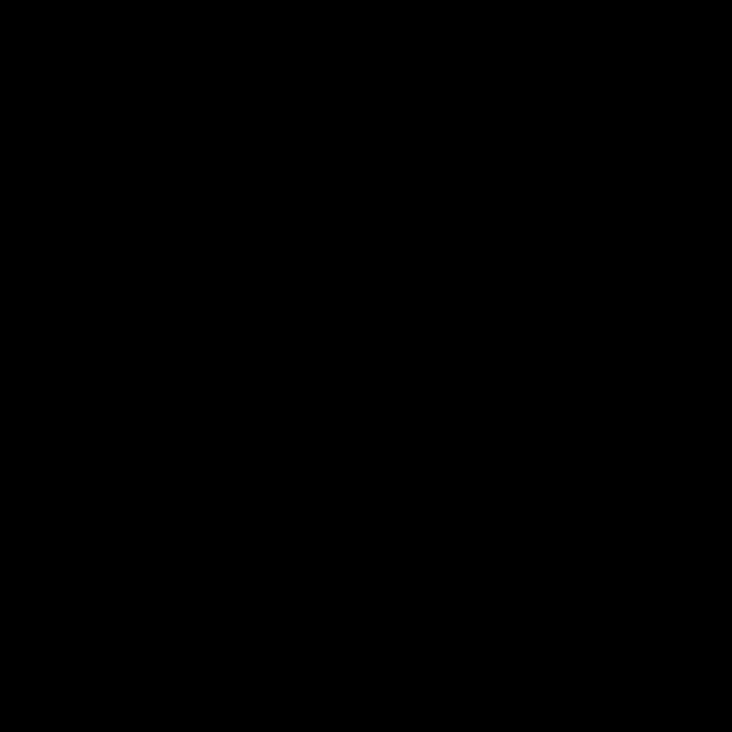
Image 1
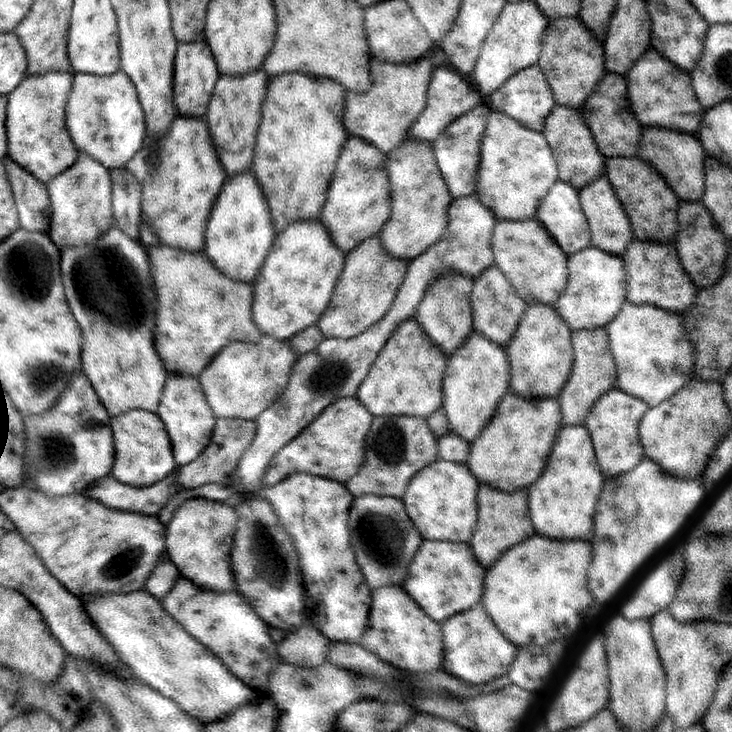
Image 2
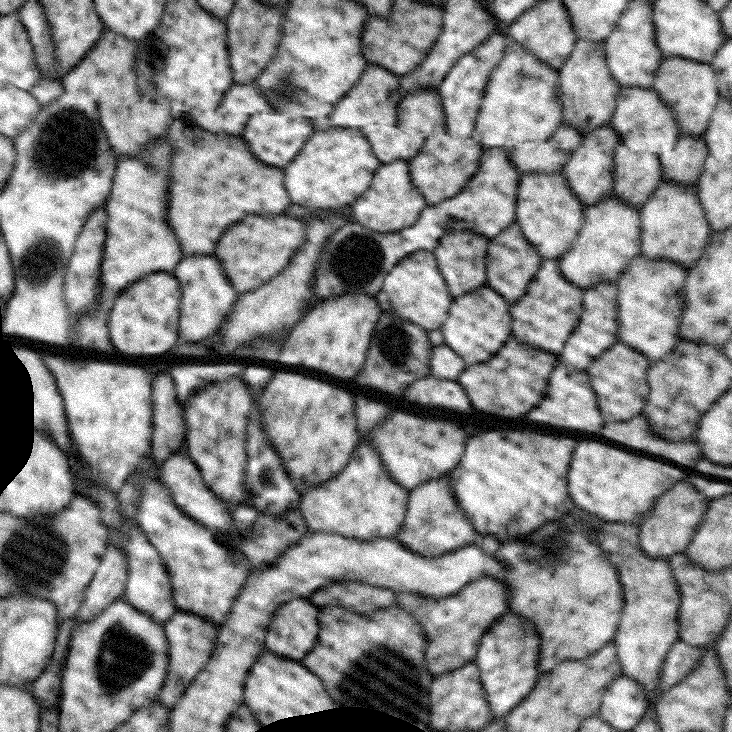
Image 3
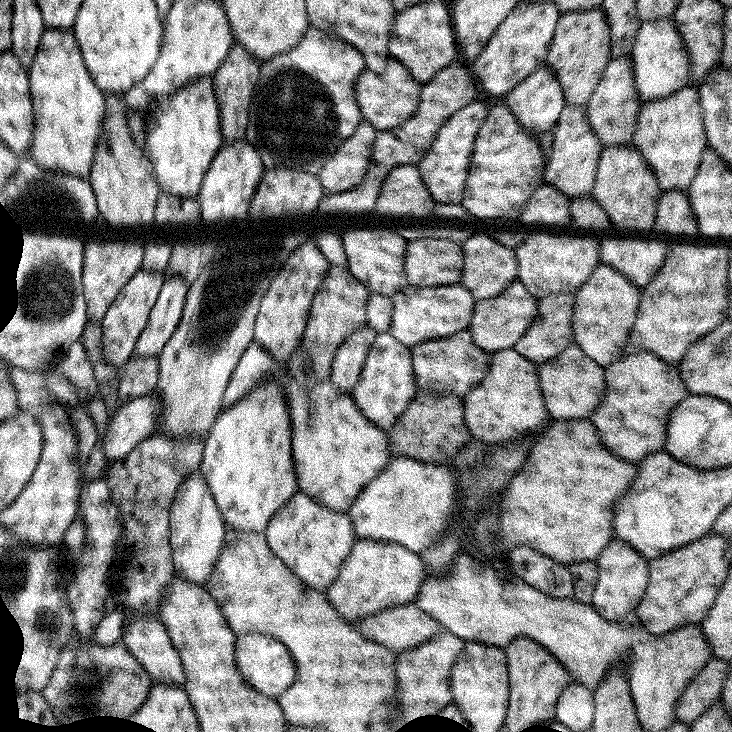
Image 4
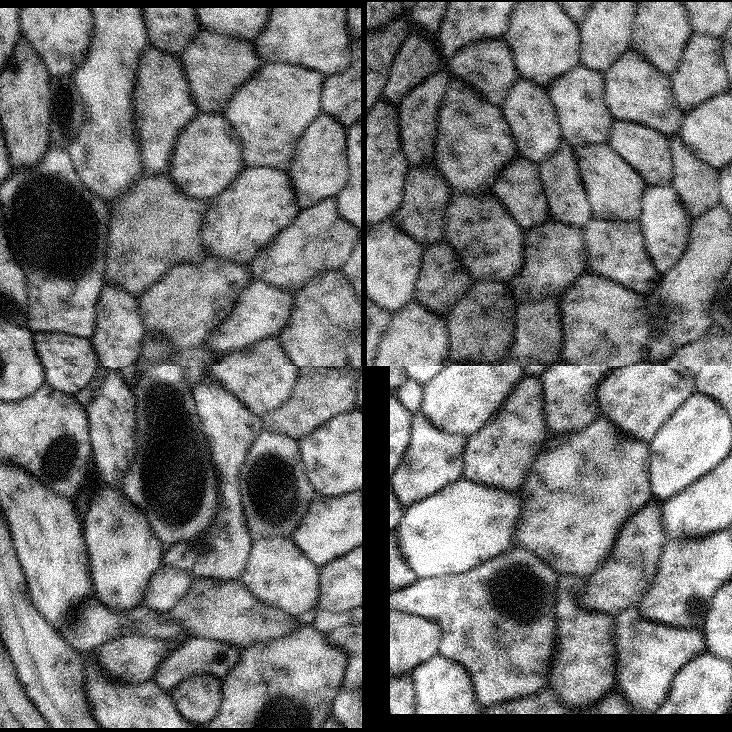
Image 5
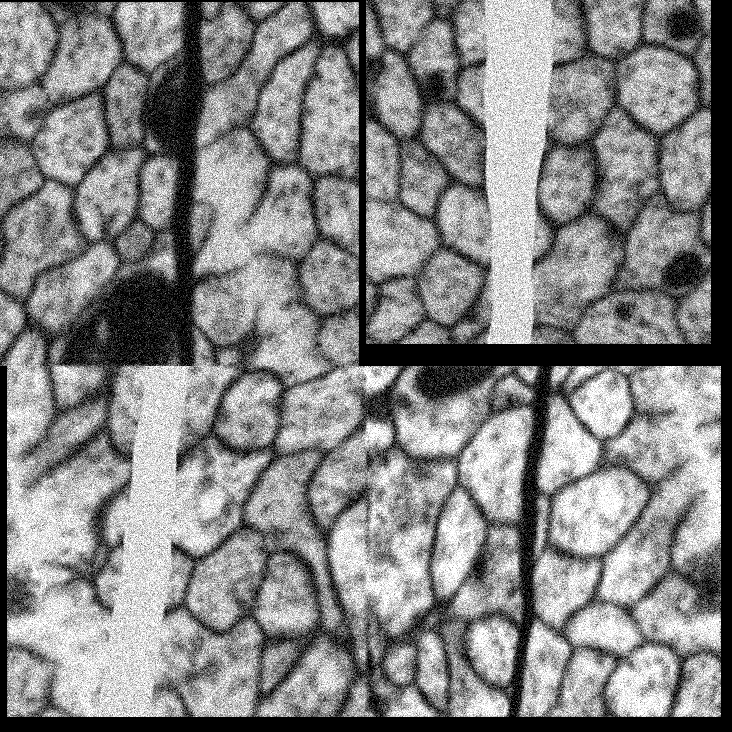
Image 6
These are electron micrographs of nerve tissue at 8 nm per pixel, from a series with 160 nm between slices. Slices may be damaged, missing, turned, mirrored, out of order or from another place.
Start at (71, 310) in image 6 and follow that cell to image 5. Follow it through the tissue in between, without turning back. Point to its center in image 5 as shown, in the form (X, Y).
(185, 307)

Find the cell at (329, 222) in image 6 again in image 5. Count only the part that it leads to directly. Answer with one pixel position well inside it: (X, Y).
(483, 232)

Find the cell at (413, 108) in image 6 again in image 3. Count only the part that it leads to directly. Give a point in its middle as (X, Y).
(591, 98)

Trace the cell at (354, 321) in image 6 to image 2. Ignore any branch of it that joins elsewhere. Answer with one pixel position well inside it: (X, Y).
(541, 359)

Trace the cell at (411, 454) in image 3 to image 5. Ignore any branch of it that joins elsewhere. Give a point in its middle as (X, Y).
(336, 526)

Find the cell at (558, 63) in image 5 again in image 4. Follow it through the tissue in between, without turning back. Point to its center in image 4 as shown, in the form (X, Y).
(580, 47)

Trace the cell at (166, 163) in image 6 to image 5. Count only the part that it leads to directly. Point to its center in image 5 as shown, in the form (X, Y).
(260, 207)

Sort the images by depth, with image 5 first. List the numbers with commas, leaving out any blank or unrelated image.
5, 2, 3, 4, 6

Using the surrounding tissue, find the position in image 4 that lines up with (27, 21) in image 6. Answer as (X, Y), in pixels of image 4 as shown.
(129, 17)

